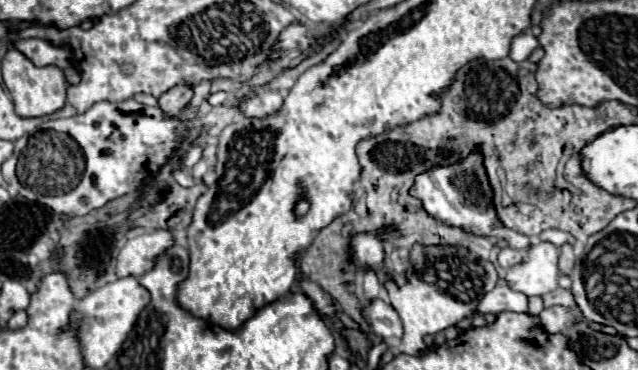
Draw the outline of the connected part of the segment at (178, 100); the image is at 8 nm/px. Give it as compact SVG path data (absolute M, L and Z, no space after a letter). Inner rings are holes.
M185 84L173 86L163 96L159 96L159 108L163 110L165 118L173 118L181 108L185 108L189 104L191 96L193 96L193 90L189 86L185 86Z

